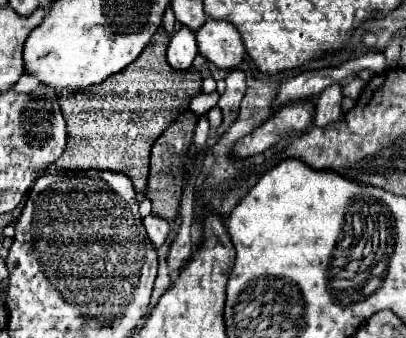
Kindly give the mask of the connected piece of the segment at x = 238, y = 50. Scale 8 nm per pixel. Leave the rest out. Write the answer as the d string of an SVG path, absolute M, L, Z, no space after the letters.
M208 18L204 28L196 30L200 54L218 68L232 68L244 60L244 44L236 28L224 20Z

